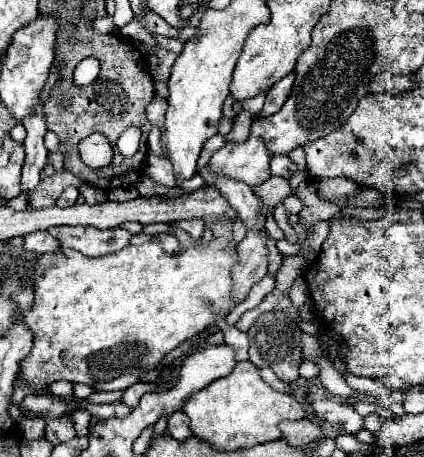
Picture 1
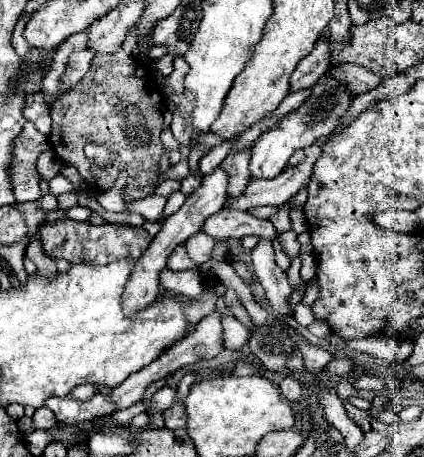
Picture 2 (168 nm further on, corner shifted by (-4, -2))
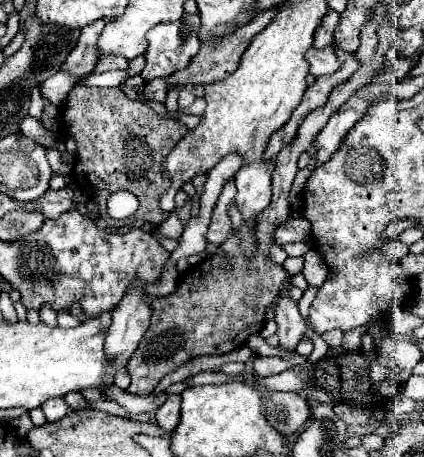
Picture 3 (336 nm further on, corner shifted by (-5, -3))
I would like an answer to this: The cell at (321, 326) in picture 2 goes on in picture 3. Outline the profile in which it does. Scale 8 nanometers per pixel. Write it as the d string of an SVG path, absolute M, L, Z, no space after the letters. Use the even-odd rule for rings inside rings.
M280 292L276 300L276 310L274 310L274 322L278 324L278 338L280 338L280 348L292 352L296 344L302 340L302 334L306 332L308 320L300 316L298 304L290 298L288 292Z

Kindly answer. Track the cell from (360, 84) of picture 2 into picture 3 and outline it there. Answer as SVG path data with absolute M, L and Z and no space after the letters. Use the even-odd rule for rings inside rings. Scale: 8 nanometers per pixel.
M328 46L324 50L310 48L306 58L308 58L308 64L310 64L310 74L314 74L316 78L318 76L330 76L340 68L340 60L336 58L332 46Z

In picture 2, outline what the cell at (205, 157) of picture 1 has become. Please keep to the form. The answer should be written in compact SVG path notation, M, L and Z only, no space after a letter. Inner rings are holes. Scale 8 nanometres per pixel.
M199 170L199 173L197 175L189 175L186 178L184 178L180 184L181 184L181 193L185 195L185 197L189 197L193 191L195 191L199 185L201 184L201 181L205 175Z

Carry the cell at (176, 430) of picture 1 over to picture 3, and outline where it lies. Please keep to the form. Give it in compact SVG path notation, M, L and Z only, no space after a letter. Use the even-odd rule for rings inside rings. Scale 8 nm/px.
M170 394L166 398L166 402L158 408L156 412L156 422L168 430L168 432L174 432L176 424L180 422L180 396L178 394Z

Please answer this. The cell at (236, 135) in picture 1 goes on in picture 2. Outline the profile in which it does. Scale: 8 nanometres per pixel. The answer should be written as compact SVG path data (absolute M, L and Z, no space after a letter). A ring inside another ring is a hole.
M245 149L245 151L231 151L221 167L227 171L229 175L229 187L227 187L227 199L231 197L239 197L247 183L249 183L249 157L251 157L251 151Z

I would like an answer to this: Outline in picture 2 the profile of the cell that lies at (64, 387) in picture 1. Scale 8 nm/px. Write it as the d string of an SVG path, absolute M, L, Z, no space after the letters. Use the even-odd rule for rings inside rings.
M87 383L79 385L79 387L75 387L71 395L73 395L75 399L89 399L89 397L93 397L93 395L97 395L97 393L99 393L97 385L93 385L93 383Z

